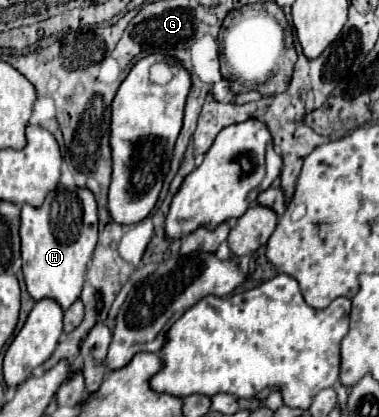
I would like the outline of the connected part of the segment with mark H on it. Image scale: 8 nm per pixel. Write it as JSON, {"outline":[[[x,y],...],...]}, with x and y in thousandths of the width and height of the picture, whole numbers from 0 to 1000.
{"outline":[[[148,453],[127,463],[106,501],[58,496],[58,650],[90,722],[142,717],[169,746],[211,712],[227,631],[237,626],[259,568],[259,496],[232,453]]]}

